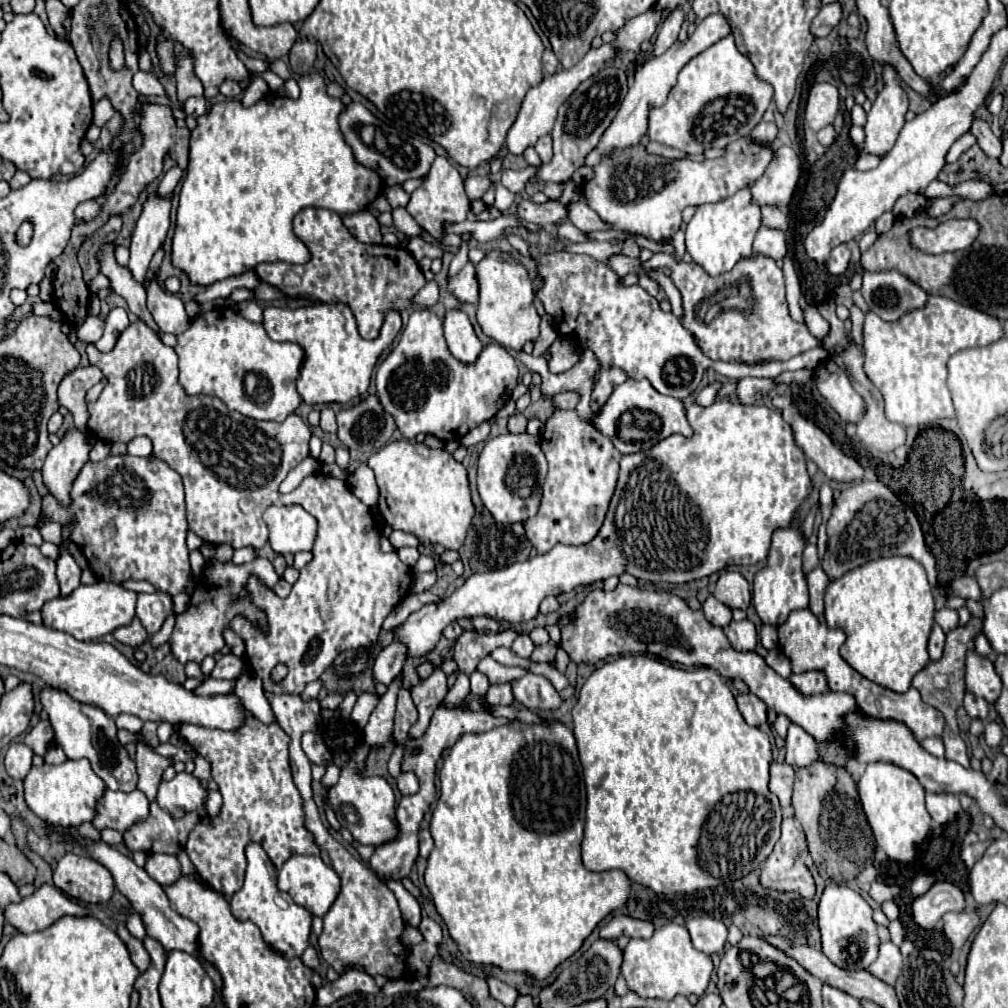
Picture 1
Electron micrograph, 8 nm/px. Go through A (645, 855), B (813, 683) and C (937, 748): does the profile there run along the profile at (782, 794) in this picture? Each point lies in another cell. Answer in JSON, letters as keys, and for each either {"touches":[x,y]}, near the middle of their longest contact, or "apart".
{"A":{"touches":[772,792]},"B":"apart","C":"apart"}

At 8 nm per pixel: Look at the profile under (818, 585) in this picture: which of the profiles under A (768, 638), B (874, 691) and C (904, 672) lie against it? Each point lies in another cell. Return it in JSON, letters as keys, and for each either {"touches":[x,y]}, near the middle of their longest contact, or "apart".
{"A":"apart","B":{"touches":[815,615]},"C":{"touches":[823,601]}}

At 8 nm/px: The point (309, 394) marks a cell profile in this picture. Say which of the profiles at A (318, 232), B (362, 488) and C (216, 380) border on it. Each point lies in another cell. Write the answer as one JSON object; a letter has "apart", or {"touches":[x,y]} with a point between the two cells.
{"A":{"touches":[355,319]},"B":"apart","C":{"touches":[294,343]}}

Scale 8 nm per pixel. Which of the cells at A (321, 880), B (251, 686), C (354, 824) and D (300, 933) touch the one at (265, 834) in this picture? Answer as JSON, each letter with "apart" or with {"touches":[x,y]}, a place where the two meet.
{"A":{"touches":[299,854]},"B":{"touches":[259,719]},"C":"apart","D":{"touches":[246,863]}}

